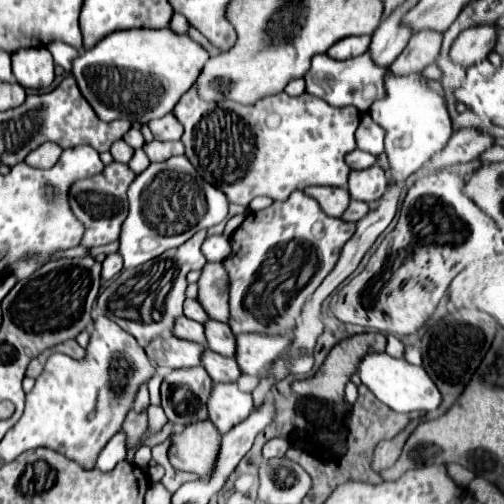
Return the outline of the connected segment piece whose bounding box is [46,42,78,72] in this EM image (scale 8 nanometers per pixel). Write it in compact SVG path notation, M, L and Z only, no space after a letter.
M50 42L46 48L54 56L54 64L56 66L62 66L66 72L72 70L72 60L78 56L76 48L72 48L72 46L64 44L64 42Z

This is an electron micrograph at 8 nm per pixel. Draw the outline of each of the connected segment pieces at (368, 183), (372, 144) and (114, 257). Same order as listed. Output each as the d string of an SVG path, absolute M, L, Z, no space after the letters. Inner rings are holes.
M374 164L374 168L368 168L368 170L350 172L348 192L354 200L362 200L368 204L376 202L386 192L386 186L388 186L388 180L384 176L384 170L378 164Z
M364 114L356 132L356 140L358 140L358 148L364 152L370 152L374 156L380 156L384 152L384 138L386 132L382 126L378 126L370 114Z
M118 252L108 254L106 260L102 262L102 280L112 280L120 270L122 270L122 256Z

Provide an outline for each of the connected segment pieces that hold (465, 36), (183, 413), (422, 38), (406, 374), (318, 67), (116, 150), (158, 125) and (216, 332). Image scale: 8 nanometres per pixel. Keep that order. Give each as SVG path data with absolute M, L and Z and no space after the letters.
M480 24L464 30L458 40L454 42L454 48L450 50L450 58L456 64L462 64L464 68L478 64L488 58L488 54L494 50L498 40L498 28L496 24Z
M202 366L168 372L160 388L162 408L168 420L178 428L208 420L208 398L212 386L214 382Z
M418 32L418 36L410 38L408 46L394 60L390 70L396 76L404 76L410 72L422 72L428 64L432 64L438 58L440 44L442 44L440 32Z
M386 352L384 354L370 354L360 362L358 376L362 382L372 390L372 394L390 406L394 412L430 412L440 406L440 392L432 378L426 374L422 366L414 366L406 362L404 358L390 358Z
M368 52L362 56L356 56L354 60L332 60L326 54L318 54L312 58L310 70L304 74L306 80L306 92L326 100L332 106L356 106L360 112L368 112L368 108L372 106L374 100L382 98L384 92L384 76L388 74L388 70L378 68Z
M118 140L118 142L114 142L114 144L112 144L110 154L112 154L112 156L114 156L114 160L118 160L118 162L128 162L128 160L132 158L134 150L132 150L124 140Z
M166 114L164 118L152 120L148 126L150 126L152 132L158 132L158 140L160 142L180 140L182 138L182 128L180 128L178 120L174 120L174 114Z
M208 320L208 324L204 324L204 328L206 328L206 340L208 340L210 350L214 350L216 354L228 356L228 358L236 356L236 338L228 324Z

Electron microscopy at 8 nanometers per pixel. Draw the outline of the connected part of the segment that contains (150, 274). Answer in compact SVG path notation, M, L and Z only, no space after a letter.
M196 232L196 236L192 236L190 242L166 250L162 256L142 266L122 270L98 296L98 308L102 310L102 314L108 316L112 322L116 322L122 330L132 334L142 346L150 340L168 334L174 328L176 320L182 316L182 304L186 300L186 286L188 286L186 274L206 264L206 258L200 250L204 238L206 232Z

